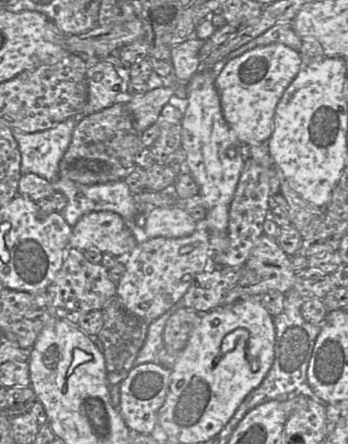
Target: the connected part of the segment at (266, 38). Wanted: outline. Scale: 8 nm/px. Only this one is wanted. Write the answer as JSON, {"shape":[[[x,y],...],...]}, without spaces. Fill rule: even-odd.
{"shape":[[[292,21],[288,23],[278,23],[269,30],[267,30],[265,33],[263,33],[261,36],[232,51],[230,54],[228,54],[225,58],[223,58],[216,64],[214,68],[215,76],[220,73],[225,63],[230,59],[238,57],[244,52],[251,50],[257,46],[264,46],[273,43],[285,44],[290,48],[300,52],[301,38],[294,30]]]}

